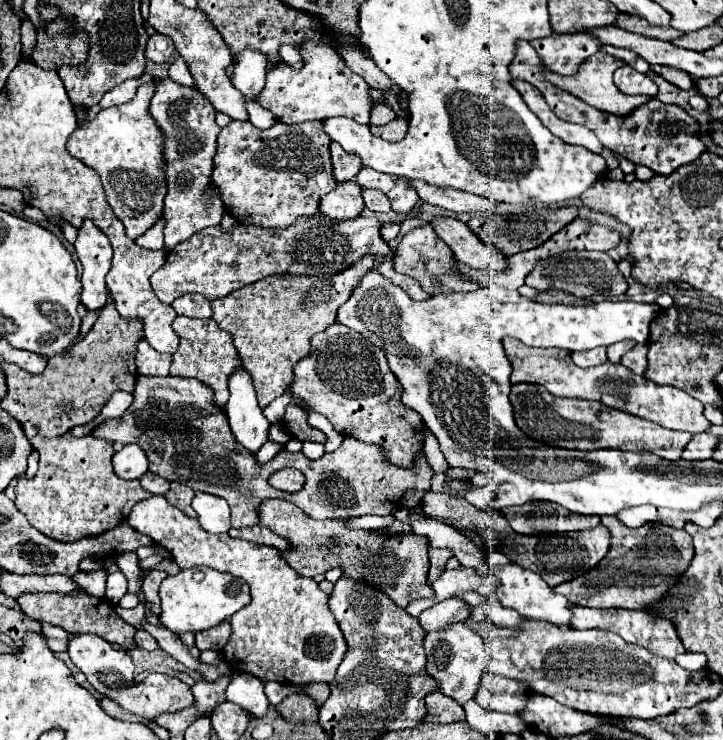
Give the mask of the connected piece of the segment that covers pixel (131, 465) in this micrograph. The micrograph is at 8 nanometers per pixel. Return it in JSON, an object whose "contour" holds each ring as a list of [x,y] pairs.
{"contour":[[[126,444],[120,452],[116,452],[112,464],[114,472],[124,480],[140,480],[142,474],[148,472],[146,454],[136,444]]]}

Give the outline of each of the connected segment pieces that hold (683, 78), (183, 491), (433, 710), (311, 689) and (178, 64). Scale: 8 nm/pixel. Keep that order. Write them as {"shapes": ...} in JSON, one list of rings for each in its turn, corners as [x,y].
{"shapes":[[[[652,66],[650,70],[654,74],[658,74],[658,76],[662,76],[664,80],[668,80],[670,84],[678,86],[680,90],[690,90],[694,86],[692,78],[686,72],[682,72],[682,70],[674,70],[674,68],[668,68],[668,66]]],[[[172,482],[170,490],[168,490],[164,496],[166,496],[166,500],[168,500],[172,506],[176,506],[176,508],[182,510],[184,514],[196,518],[192,506],[190,506],[190,502],[192,502],[192,498],[194,498],[194,490],[190,490],[190,486],[180,484],[180,482]]],[[[432,692],[426,696],[426,718],[422,722],[436,722],[436,724],[450,724],[450,722],[462,722],[464,710],[456,706],[456,702],[448,700],[446,696],[440,696],[438,692]]],[[[322,682],[308,684],[308,686],[306,686],[306,690],[304,690],[304,694],[306,694],[306,696],[310,696],[310,698],[314,698],[314,700],[316,700],[316,706],[322,706],[322,704],[328,700],[328,692],[330,692],[328,684],[322,684]]],[[[176,56],[176,58],[170,62],[168,76],[170,76],[170,78],[176,82],[176,84],[182,84],[182,86],[194,88],[194,78],[190,76],[188,64],[184,62],[184,58],[182,58],[182,56]]]]}

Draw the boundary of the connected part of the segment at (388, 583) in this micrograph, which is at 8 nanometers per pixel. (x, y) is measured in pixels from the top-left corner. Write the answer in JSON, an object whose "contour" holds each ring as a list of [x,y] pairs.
{"contour":[[[266,500],[260,508],[260,524],[268,526],[274,534],[290,540],[292,550],[282,552],[282,556],[302,576],[314,578],[316,574],[326,574],[328,570],[340,566],[342,572],[348,574],[350,578],[354,578],[354,580],[364,578],[370,584],[378,586],[382,592],[386,592],[402,608],[406,608],[412,600],[418,600],[418,598],[434,598],[434,590],[426,580],[426,576],[428,576],[428,540],[424,536],[402,534],[402,536],[384,538],[384,536],[376,536],[374,532],[368,532],[368,530],[350,530],[344,526],[344,520],[318,522],[318,520],[310,518],[308,514],[304,514],[298,506],[286,502],[286,500]]]}

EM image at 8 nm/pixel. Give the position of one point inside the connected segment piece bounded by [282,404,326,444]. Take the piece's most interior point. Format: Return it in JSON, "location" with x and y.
{"location":[294,419]}

